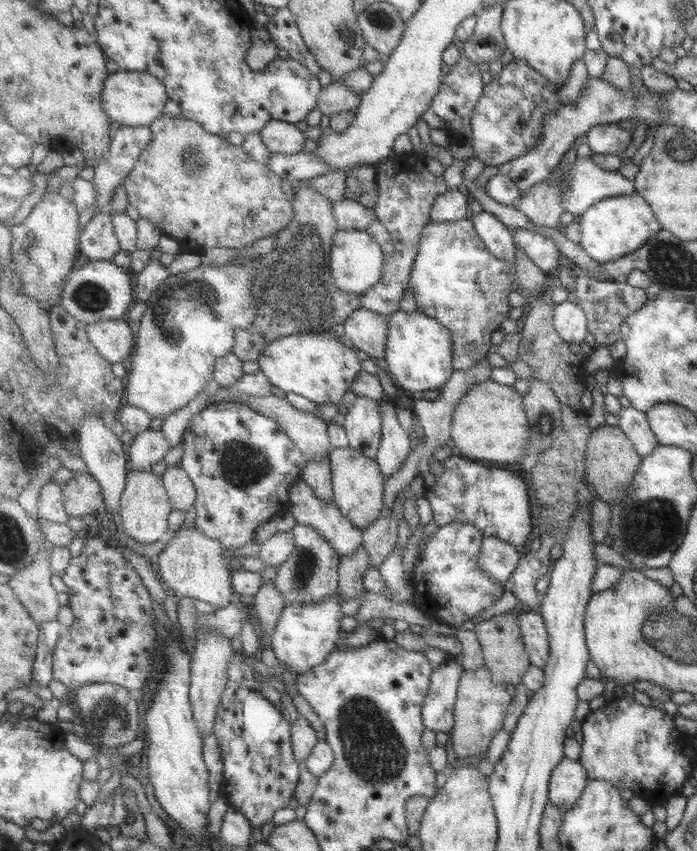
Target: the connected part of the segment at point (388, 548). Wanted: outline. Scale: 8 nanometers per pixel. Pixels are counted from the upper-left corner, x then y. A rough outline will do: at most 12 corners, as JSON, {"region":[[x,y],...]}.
{"region":[[393,512],[364,531],[363,547],[380,567],[400,542]]}

